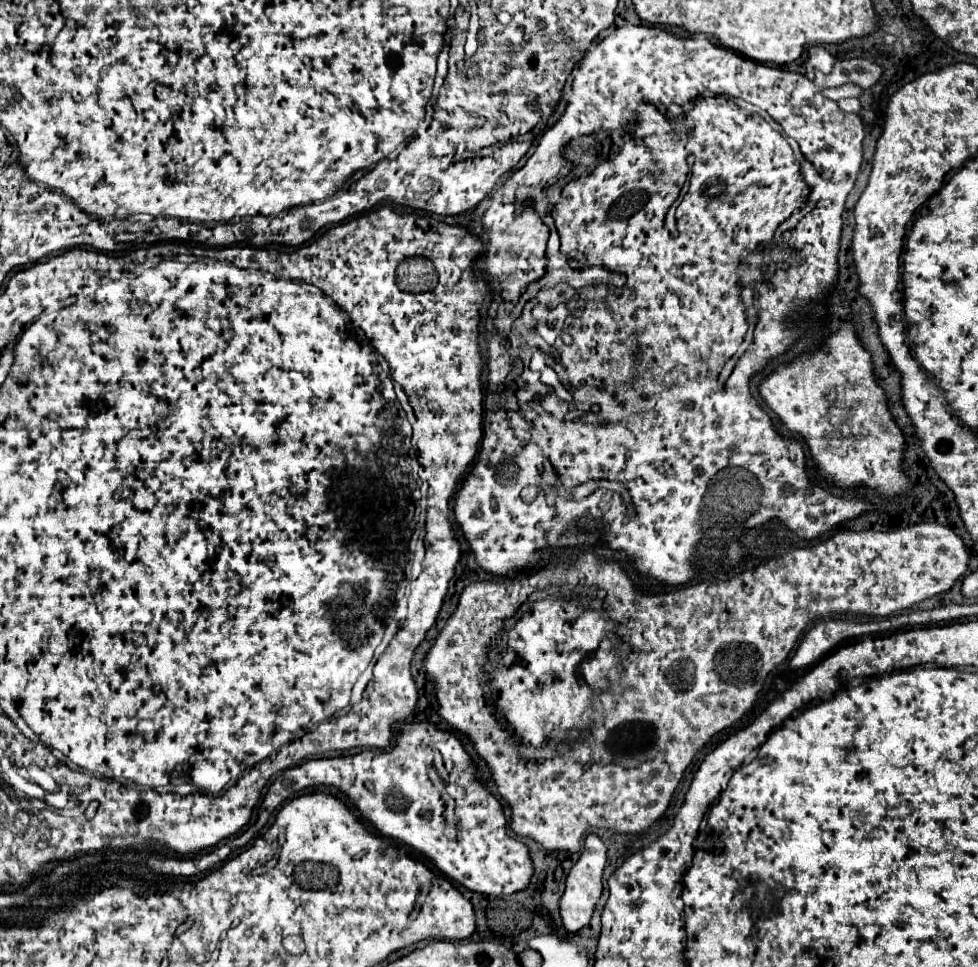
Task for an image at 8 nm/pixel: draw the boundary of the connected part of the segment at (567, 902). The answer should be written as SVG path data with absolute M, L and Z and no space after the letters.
M588 834L586 842L584 842L584 850L582 850L580 858L576 860L576 864L572 866L572 870L566 878L566 890L564 890L564 896L560 900L560 916L562 916L562 922L564 922L568 932L578 932L592 918L596 902L598 902L598 898L602 896L602 890L604 890L602 872L604 872L604 866L606 866L606 852L608 852L608 848L600 840L600 836Z

